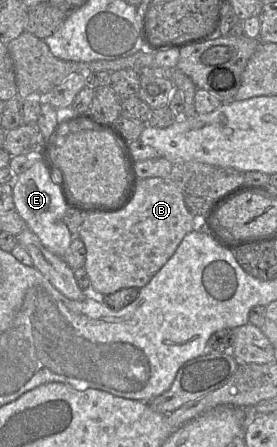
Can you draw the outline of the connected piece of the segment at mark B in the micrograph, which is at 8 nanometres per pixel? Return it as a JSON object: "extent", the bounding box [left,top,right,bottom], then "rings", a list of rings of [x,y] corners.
{"extent":[78,177,202,295],"rings":[[[169,177],[141,179],[135,197],[126,209],[112,214],[84,215],[78,238],[85,246],[83,268],[90,279],[92,291],[106,295],[123,288],[144,287],[173,256],[183,238],[200,227],[202,229],[201,219],[199,222],[189,212],[184,196],[182,190]]]}

